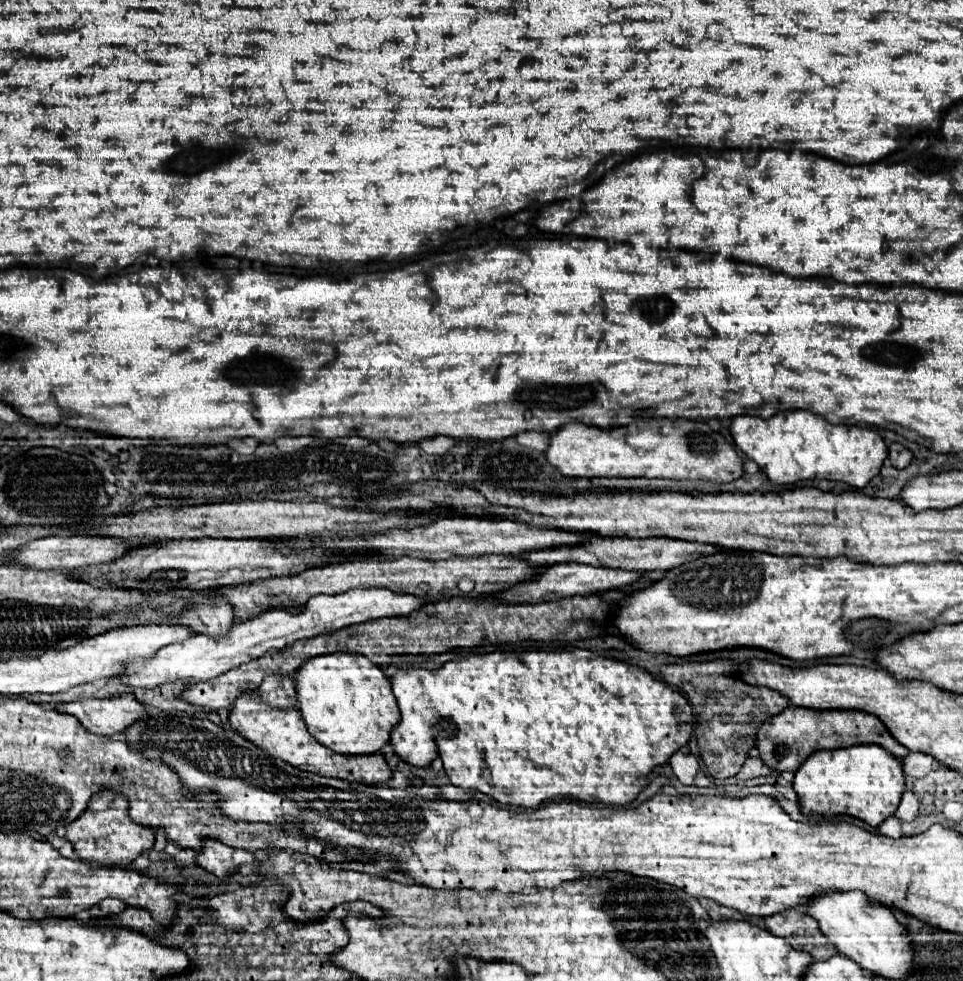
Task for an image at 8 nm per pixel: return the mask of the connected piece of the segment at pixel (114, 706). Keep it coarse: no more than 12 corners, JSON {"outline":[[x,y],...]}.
{"outline":[[131,693],[83,697],[55,709],[95,735],[121,733],[147,715]]}

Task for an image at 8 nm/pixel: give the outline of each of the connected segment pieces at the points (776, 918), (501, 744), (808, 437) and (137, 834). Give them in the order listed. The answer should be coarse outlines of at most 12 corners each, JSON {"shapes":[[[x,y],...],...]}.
{"shapes":[[[805,906],[763,919],[773,935],[793,937],[794,949],[821,960],[835,947],[821,935]],[[590,650],[397,669],[395,753],[433,739],[499,803],[627,805],[689,701]],[[809,411],[737,415],[731,437],[773,485],[865,487],[887,447]],[[102,790],[67,825],[83,861],[127,867],[155,829],[127,815],[127,799]]]}

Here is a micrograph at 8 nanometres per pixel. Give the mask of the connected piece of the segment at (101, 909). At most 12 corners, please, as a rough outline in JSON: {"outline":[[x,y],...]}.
{"outline":[[103,899],[91,917],[103,919],[123,911],[121,899]]}

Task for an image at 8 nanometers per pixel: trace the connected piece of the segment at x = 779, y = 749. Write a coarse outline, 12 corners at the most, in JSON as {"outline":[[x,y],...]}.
{"outline":[[787,707],[755,747],[775,771],[813,751],[875,743],[909,751],[863,711]]}

